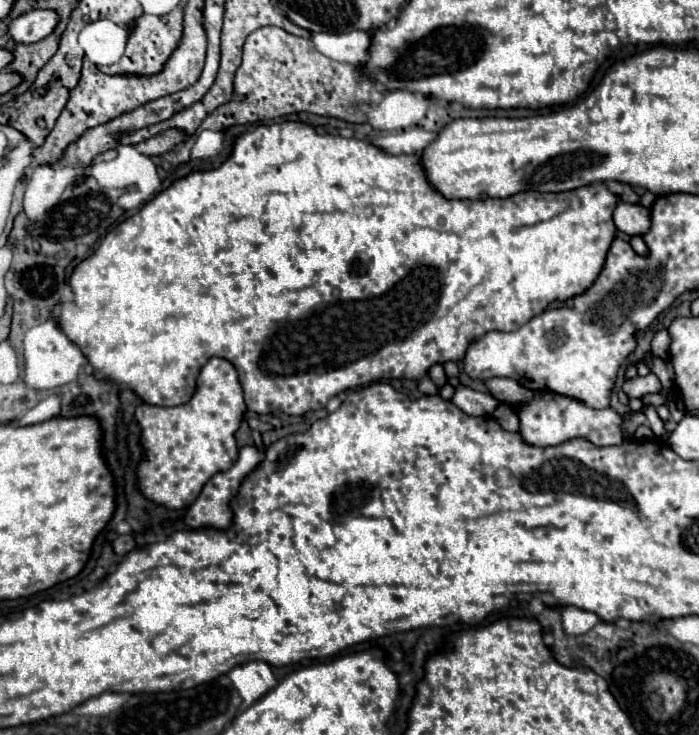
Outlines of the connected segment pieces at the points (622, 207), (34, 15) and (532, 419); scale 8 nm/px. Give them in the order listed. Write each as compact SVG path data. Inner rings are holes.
M620 201L614 209L614 225L628 235L644 235L650 227L650 211L642 205Z
M36 9L30 13L24 13L10 21L8 25L8 37L14 43L36 43L44 37L48 37L58 23L58 15L50 9Z
M542 393L540 397L522 401L518 405L518 419L520 419L520 435L528 445L536 447L548 447L548 445L560 445L572 437L584 437L592 441L598 447L606 445L622 445L624 443L624 417L614 411L612 407L608 409L592 409L584 405L578 399L558 395L558 393Z

